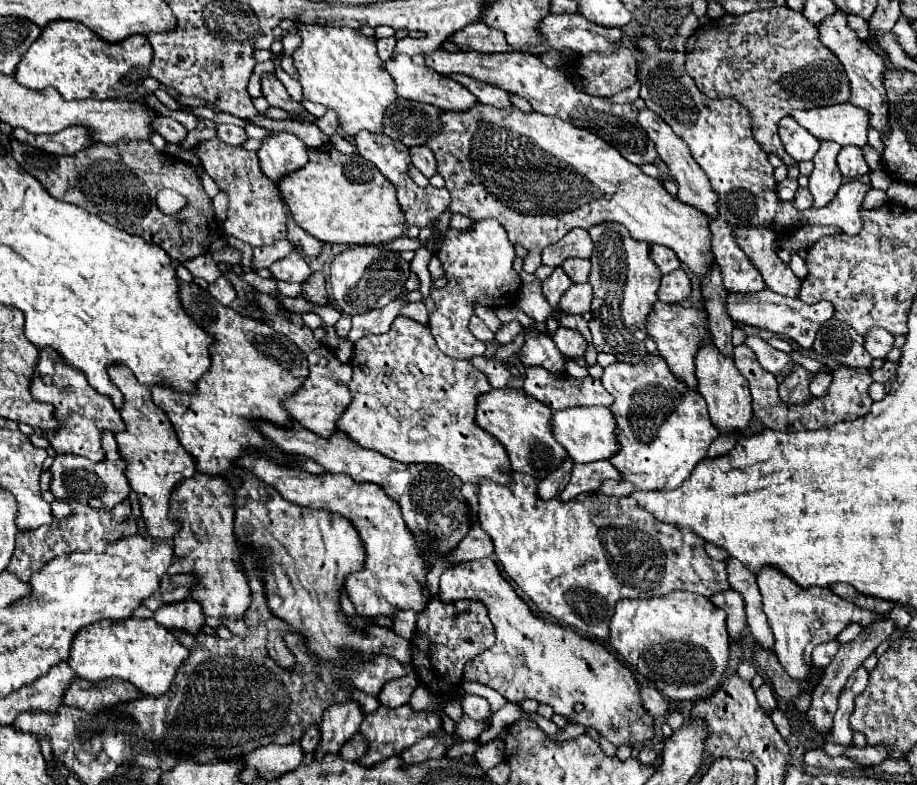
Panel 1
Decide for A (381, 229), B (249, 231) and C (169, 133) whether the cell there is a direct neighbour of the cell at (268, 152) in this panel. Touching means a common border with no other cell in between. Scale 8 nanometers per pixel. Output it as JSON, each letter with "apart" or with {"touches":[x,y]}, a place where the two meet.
{"A":{"touches":[297,169]},"B":{"touches":[263,171]},"C":"apart"}

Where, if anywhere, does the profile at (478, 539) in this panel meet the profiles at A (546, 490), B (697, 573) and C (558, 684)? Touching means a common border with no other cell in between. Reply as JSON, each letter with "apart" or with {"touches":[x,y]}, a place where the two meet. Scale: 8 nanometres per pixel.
{"A":"apart","B":{"touches":[488,535]},"C":{"touches":[473,559]}}

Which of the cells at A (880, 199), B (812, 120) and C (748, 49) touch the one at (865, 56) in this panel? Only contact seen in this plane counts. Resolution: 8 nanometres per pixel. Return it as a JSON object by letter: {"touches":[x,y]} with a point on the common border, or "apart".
{"A":"apart","B":{"touches":[865,110]},"C":{"touches":[837,58]}}

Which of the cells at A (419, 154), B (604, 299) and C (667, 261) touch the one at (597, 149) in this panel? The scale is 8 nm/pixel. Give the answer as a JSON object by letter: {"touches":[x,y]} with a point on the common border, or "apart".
{"A":{"touches":[433,156]},"B":{"touches":[625,228]},"C":{"touches":[670,249]}}

